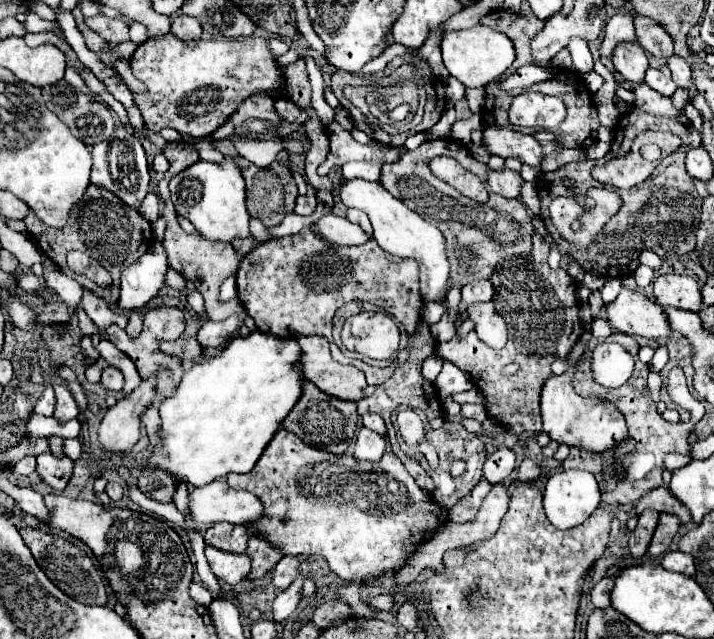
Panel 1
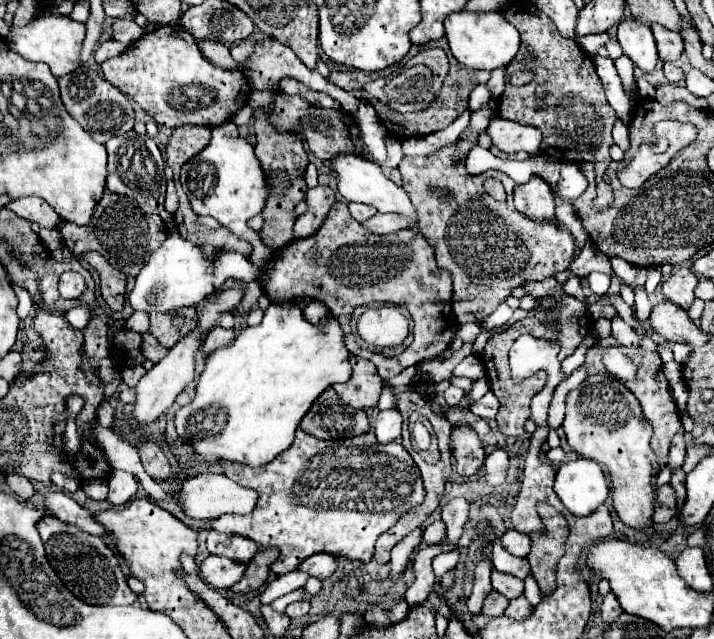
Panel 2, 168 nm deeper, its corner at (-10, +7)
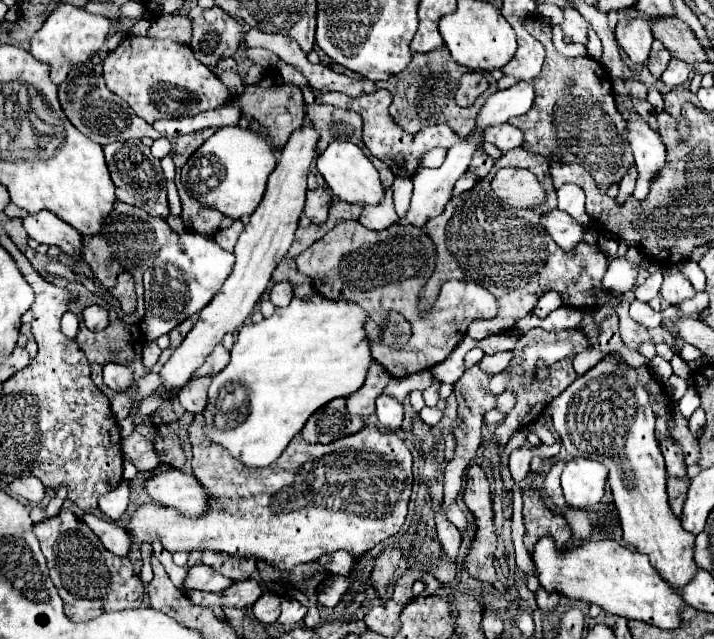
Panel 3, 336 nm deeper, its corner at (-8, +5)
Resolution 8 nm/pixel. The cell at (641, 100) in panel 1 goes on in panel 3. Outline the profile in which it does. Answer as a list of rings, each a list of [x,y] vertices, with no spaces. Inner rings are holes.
[[[674,88],[668,94],[664,94],[664,104],[666,104],[664,110],[676,118],[676,116],[680,116],[680,108],[682,108],[682,104],[686,100],[688,102],[694,102],[694,104],[698,102],[696,96],[688,88]]]

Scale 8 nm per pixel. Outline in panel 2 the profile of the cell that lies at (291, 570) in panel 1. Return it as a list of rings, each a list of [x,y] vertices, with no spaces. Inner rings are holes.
[[[314,554],[314,556],[306,558],[306,560],[298,566],[298,570],[306,572],[306,574],[310,574],[310,576],[316,576],[316,578],[320,578],[320,580],[332,576],[332,574],[336,572],[336,568],[338,568],[338,564],[336,564],[336,558],[334,558],[332,554]]]

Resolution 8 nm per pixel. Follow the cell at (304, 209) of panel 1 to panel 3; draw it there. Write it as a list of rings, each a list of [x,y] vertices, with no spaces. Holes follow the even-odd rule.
[[[316,188],[306,192],[306,208],[304,214],[310,218],[312,224],[324,224],[328,218],[328,210],[332,204],[332,196],[326,188]]]

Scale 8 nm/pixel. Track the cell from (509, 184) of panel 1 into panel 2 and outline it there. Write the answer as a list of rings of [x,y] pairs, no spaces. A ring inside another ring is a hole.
[[[538,176],[530,182],[520,184],[514,192],[516,208],[530,220],[540,224],[560,224],[556,218],[556,200],[552,188]]]

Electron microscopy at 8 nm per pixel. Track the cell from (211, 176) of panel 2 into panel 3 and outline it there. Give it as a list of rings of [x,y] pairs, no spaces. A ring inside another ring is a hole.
[[[224,126],[200,146],[196,156],[188,158],[182,168],[182,184],[200,204],[216,208],[230,220],[240,220],[258,208],[268,176],[274,168],[274,150],[264,136],[258,136],[252,130],[242,130],[240,126]]]

